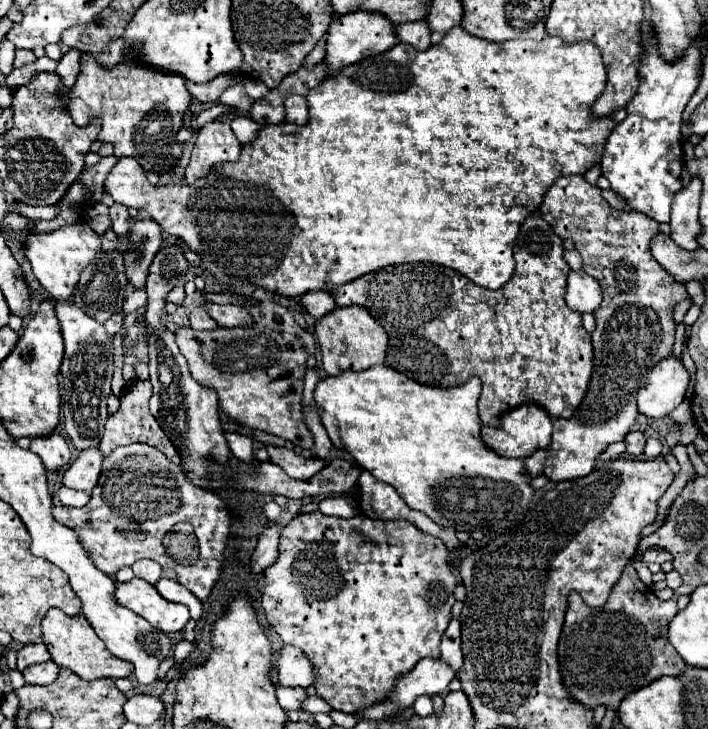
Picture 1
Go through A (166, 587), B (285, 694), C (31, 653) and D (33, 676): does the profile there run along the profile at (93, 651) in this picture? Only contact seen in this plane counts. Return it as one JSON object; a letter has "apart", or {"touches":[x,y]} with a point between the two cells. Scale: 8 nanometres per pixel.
{"A":"apart","B":"apart","C":{"touches":[46,648]},"D":{"touches":[54,662]}}

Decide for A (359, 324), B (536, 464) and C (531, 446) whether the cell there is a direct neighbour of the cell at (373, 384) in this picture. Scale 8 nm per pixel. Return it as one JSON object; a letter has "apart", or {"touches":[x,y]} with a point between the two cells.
{"A":{"touches":[356,371]},"B":{"touches":[525,470]},"C":{"touches":[495,451]}}

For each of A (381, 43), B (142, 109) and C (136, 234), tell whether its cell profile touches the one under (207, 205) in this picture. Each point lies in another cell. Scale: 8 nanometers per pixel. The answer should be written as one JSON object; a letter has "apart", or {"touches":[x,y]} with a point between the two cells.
{"A":{"touches":[361,60]},"B":{"touches":[135,160]},"C":{"touches":[157,223]}}

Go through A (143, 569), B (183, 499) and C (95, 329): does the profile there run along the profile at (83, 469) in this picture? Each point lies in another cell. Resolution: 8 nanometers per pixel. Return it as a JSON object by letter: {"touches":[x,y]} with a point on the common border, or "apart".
{"A":"apart","B":{"touches":[99,475]},"C":{"touches":[87,448]}}

